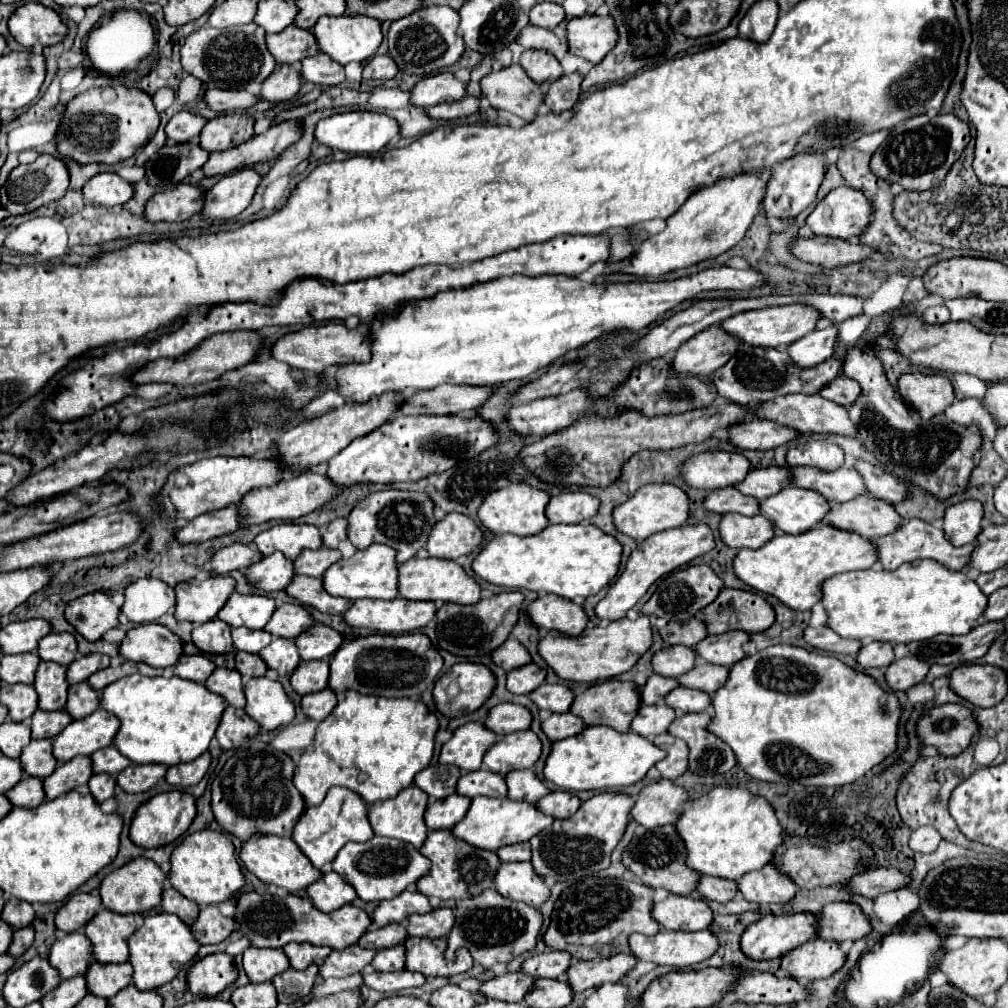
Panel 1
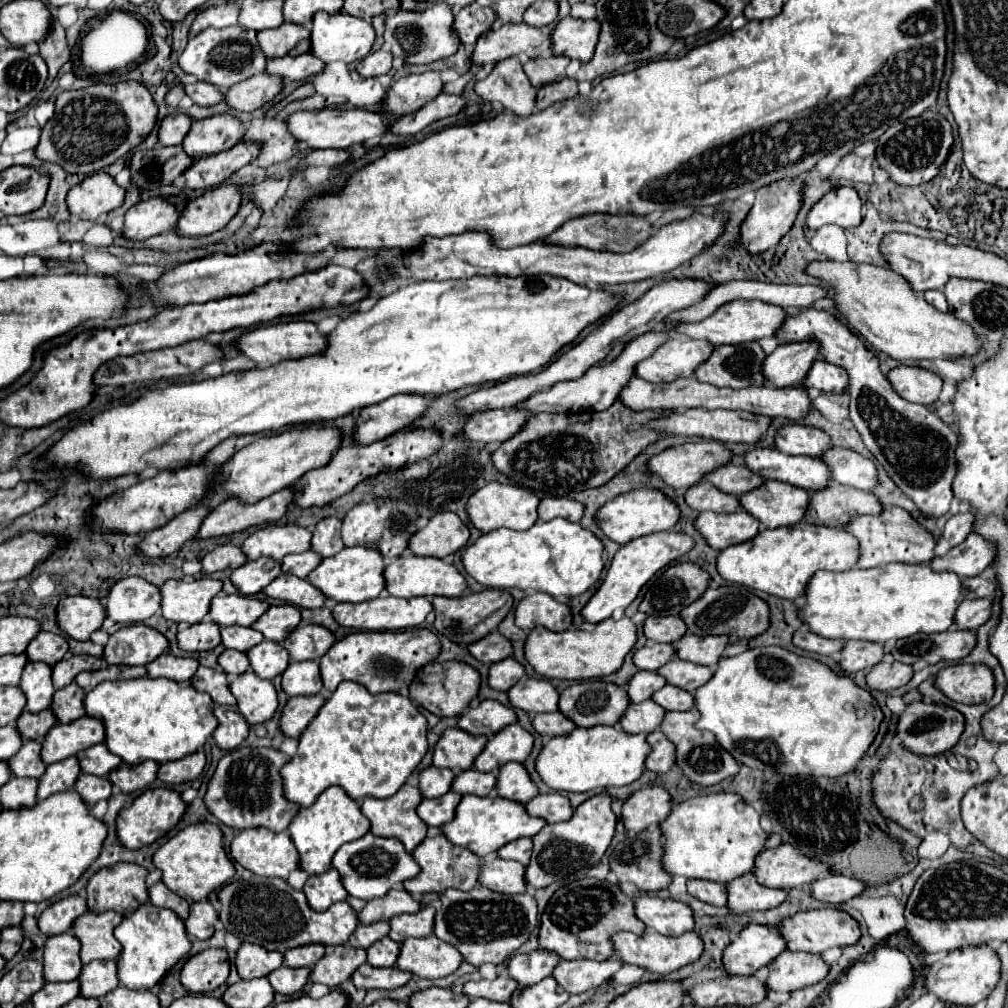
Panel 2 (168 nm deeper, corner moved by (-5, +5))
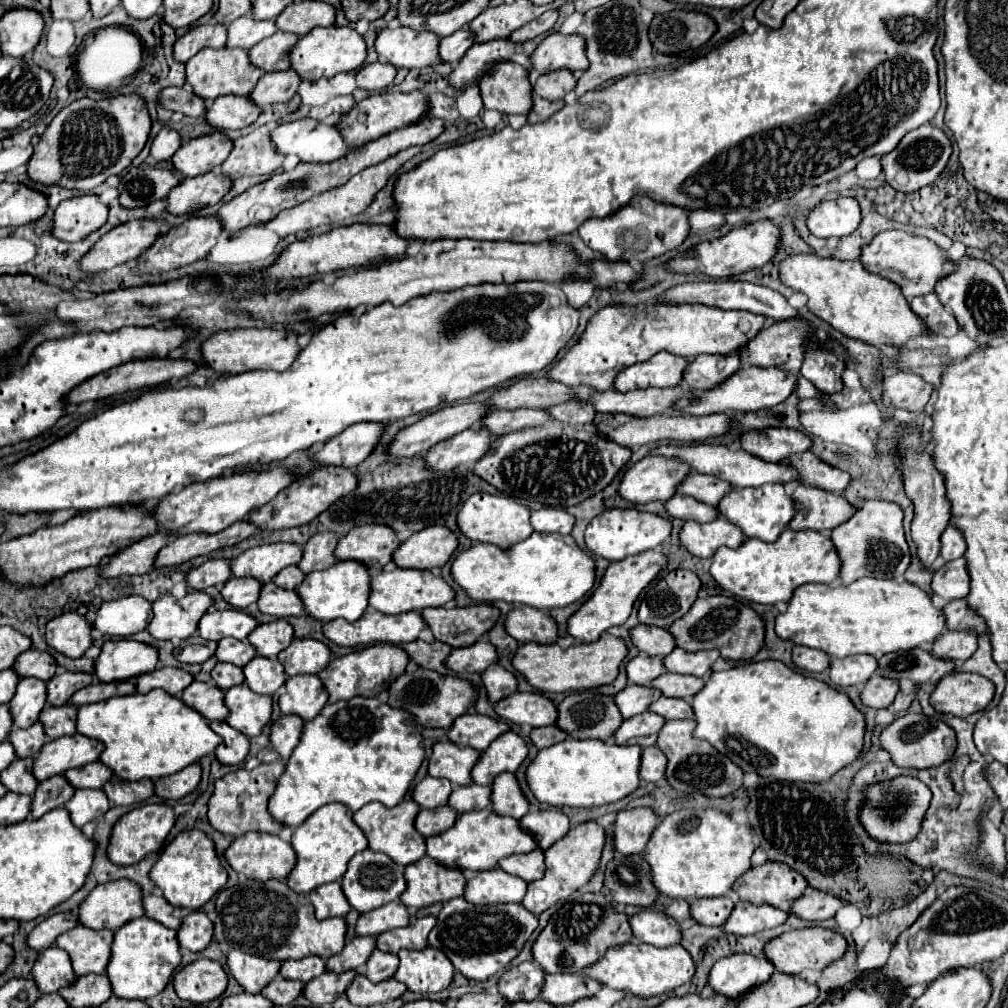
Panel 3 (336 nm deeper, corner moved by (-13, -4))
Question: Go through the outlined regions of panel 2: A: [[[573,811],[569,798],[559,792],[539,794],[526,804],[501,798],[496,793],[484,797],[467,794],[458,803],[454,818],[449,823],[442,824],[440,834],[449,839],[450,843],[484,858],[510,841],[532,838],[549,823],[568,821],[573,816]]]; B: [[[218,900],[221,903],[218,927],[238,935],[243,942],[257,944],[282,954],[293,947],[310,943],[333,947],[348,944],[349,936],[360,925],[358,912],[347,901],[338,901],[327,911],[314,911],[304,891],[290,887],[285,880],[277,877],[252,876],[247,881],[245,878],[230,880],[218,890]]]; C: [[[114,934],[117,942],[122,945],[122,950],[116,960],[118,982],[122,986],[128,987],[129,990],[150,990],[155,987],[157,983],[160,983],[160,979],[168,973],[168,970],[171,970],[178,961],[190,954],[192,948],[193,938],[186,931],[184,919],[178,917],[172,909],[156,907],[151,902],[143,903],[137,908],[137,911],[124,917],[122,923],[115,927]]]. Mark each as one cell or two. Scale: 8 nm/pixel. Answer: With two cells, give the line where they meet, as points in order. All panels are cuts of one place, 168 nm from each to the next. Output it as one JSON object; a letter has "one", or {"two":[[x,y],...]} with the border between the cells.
{"A":{"two":[[525,804],[524,808],[530,814],[541,817],[547,823]]},"B":"one","C":"one"}

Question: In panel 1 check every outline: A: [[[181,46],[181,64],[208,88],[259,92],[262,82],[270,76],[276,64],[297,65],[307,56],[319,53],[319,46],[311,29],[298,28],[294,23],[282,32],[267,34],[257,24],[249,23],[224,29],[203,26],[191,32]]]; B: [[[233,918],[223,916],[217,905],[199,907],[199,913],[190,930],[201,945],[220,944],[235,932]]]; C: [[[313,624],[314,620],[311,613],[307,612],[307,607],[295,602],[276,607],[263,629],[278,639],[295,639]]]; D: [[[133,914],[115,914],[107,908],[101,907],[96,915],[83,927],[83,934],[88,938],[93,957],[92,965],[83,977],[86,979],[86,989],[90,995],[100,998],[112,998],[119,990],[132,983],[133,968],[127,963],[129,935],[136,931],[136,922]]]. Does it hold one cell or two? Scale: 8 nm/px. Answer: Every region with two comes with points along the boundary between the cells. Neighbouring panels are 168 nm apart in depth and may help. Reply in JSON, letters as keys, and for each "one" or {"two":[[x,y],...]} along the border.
{"A":{"two":[[267,34],[265,36],[265,45],[277,63]]},"B":"one","C":"one","D":{"two":[[93,961],[110,962],[126,962]]}}

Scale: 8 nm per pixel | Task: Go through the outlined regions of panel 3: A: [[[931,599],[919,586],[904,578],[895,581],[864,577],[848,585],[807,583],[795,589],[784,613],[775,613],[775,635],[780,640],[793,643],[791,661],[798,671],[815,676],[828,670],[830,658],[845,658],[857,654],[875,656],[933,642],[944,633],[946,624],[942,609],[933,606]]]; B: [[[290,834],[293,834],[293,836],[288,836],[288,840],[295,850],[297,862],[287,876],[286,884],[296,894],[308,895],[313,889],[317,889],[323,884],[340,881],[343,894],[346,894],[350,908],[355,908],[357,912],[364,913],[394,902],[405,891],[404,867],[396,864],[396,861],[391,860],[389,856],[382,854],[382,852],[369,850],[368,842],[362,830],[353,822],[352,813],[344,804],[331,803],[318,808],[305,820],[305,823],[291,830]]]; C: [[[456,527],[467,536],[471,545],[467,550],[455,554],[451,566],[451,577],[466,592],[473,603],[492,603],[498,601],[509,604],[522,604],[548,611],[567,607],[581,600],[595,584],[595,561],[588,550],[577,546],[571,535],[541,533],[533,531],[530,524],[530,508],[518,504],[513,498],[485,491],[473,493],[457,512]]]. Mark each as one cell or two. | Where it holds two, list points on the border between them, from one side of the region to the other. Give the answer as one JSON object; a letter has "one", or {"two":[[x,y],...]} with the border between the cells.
{"A":{"two":[[794,645],[799,644],[812,647],[823,651],[830,657]]},"B":{"two":[[367,847],[359,851],[347,863],[340,880]]},"C":{"two":[[534,531],[517,541],[508,550],[504,550],[488,541],[473,543]]}}

